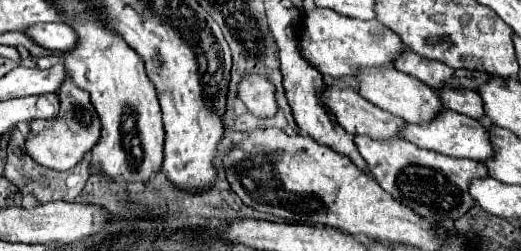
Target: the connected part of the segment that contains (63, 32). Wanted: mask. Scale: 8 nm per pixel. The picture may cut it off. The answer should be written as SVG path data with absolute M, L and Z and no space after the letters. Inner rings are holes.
M49 22L49 24L33 24L27 34L37 42L41 44L43 48L49 48L49 50L63 50L63 52L71 52L77 42L79 42L79 36L77 32L65 24L65 22Z

